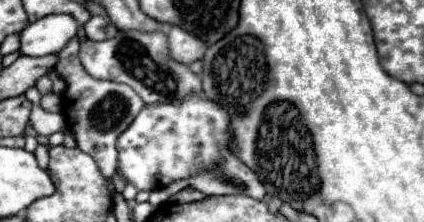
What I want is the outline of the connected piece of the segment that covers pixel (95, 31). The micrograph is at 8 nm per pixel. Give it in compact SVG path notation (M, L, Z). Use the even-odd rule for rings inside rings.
M92 17L86 23L86 37L94 39L94 41L102 41L102 39L110 39L112 35L116 35L116 27L106 19L106 17Z

